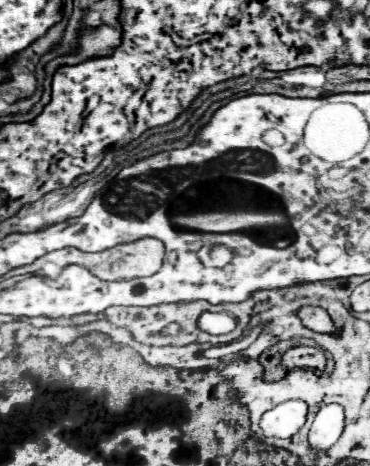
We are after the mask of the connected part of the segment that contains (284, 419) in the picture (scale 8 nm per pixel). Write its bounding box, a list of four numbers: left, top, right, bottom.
[260,400,308,438]

